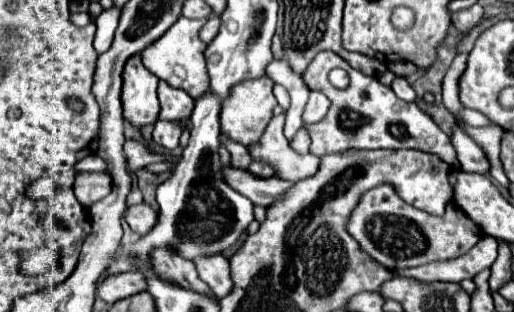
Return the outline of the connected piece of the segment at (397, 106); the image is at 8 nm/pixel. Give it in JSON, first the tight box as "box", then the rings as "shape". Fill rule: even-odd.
{"box":[303,52,459,168],"shape":[[[319,52],[313,58],[313,62],[309,64],[309,68],[305,70],[303,80],[311,90],[319,90],[327,98],[331,98],[331,108],[329,108],[327,116],[317,124],[307,126],[307,130],[311,134],[311,154],[325,156],[325,154],[351,150],[351,148],[355,148],[355,150],[413,148],[413,150],[421,150],[421,152],[431,152],[431,154],[439,156],[443,162],[451,164],[453,168],[459,168],[459,162],[457,162],[457,156],[455,156],[449,136],[433,122],[431,116],[427,116],[415,102],[399,100],[393,94],[393,90],[383,86],[375,76],[363,76],[359,70],[351,68],[339,54]],[[337,66],[349,72],[351,84],[345,90],[335,88],[327,78],[329,72]]]}

